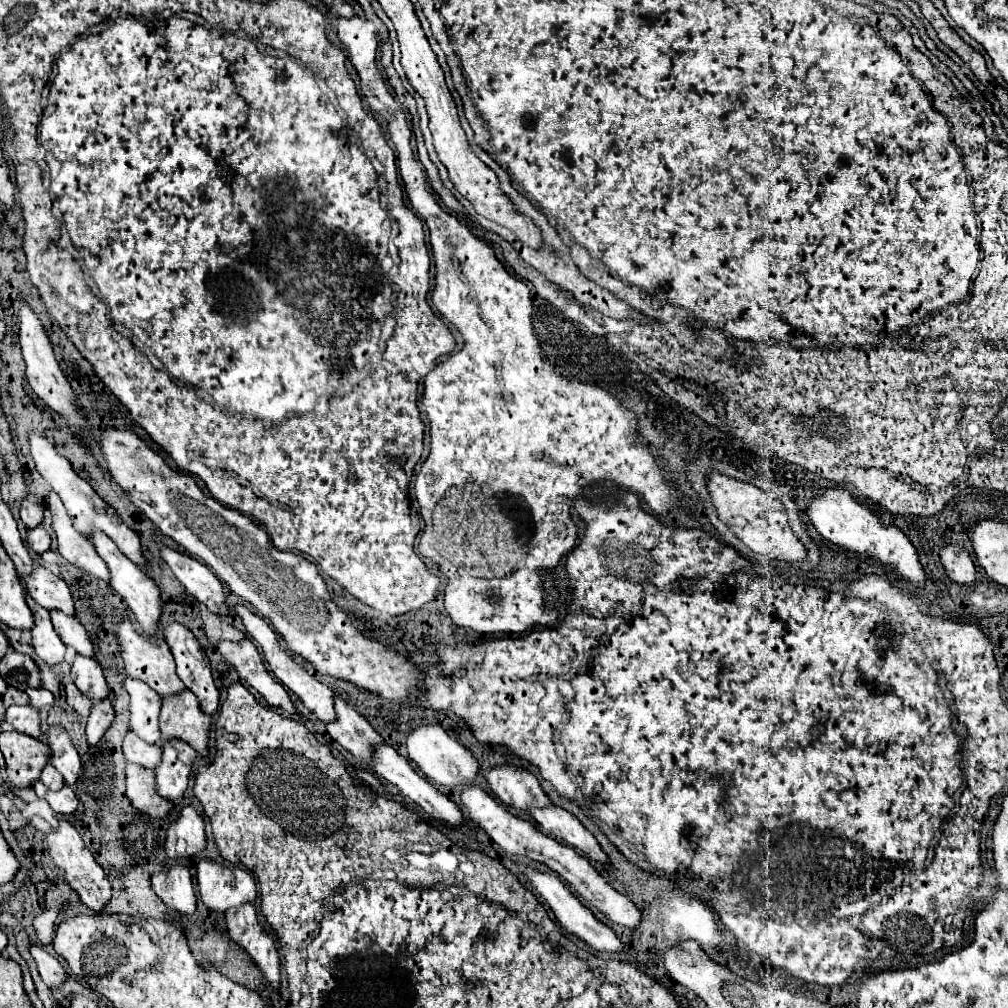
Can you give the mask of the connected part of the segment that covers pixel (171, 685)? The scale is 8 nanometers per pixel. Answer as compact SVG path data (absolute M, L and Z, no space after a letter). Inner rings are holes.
M127 617L123 621L113 623L113 631L117 633L119 645L123 649L123 663L125 663L127 677L133 677L133 679L147 683L161 697L169 697L169 695L177 695L177 693L185 691L183 681L175 673L175 661L173 661L173 655L169 651L169 645L161 637L153 639L153 637L143 637L139 633L135 633L133 623Z

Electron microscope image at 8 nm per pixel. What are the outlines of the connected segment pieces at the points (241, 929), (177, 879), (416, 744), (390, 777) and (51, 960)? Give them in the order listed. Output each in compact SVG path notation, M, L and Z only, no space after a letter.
M245 903L241 907L231 907L225 913L229 937L239 943L257 963L257 967L263 971L265 979L271 983L275 991L279 991L279 953L275 949L273 939L263 931L263 927L257 921L255 905Z
M183 865L169 867L167 873L155 873L151 887L157 897L169 907L183 915L191 915L197 907L197 897L193 891L191 873Z
M423 725L411 731L411 735L407 737L407 751L409 751L409 759L417 763L417 767L425 773L427 779L449 789L461 789L471 785L481 769L473 753L461 743L457 743L453 737L449 737L449 733L441 725Z
M379 745L375 747L375 753L373 753L373 761L369 763L371 769L375 769L375 775L389 781L391 785L395 785L405 797L413 799L427 815L435 817L435 819L441 819L441 821L447 821L447 823L453 823L453 825L463 825L465 823L465 815L461 811L461 807L451 801L447 795L443 795L435 785L431 785L425 777L421 777L411 765L407 759L403 759L393 747L389 745Z
M31 945L31 955L37 963L37 969L41 973L41 979L45 981L45 985L49 987L59 987L61 983L65 983L67 979L67 973L63 969L63 965L59 963L59 959L55 959L49 951L45 951L43 947L39 945Z

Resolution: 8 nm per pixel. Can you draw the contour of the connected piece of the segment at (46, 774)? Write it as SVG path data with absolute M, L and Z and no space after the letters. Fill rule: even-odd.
M49 763L49 765L45 765L45 769L43 769L43 773L41 773L39 781L41 781L47 789L51 789L51 791L59 791L59 789L65 785L65 781L63 781L61 773L59 773L51 763Z

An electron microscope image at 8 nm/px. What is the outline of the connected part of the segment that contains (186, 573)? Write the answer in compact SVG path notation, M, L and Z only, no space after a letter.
M161 547L161 557L171 567L181 585L187 589L187 593L197 597L211 613L229 613L223 583L203 563L189 555L181 555L169 547Z

